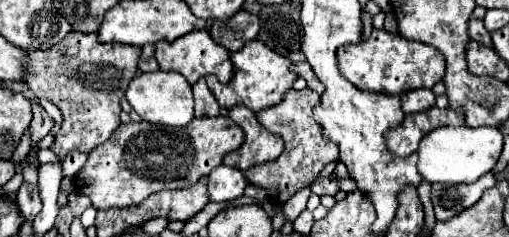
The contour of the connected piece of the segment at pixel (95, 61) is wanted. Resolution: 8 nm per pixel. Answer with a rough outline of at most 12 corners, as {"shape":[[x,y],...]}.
{"shape":[[70,32],[30,52],[28,86],[62,112],[52,150],[120,126],[140,46]]}

